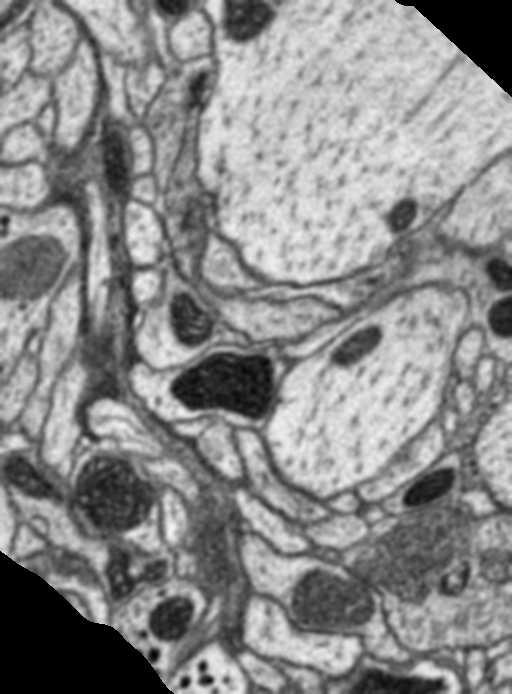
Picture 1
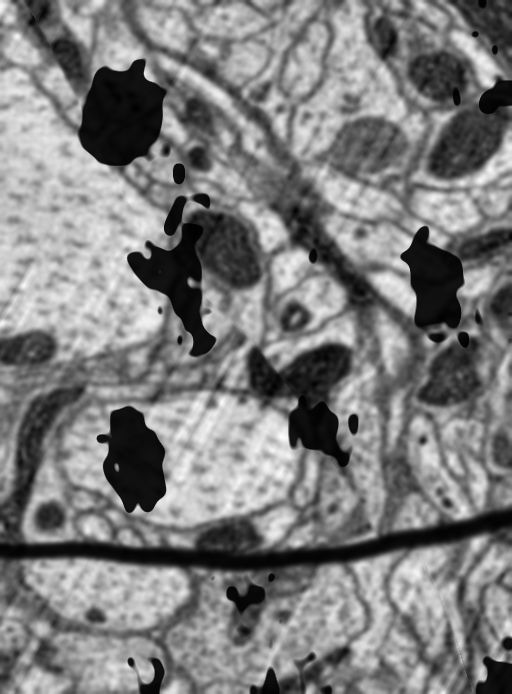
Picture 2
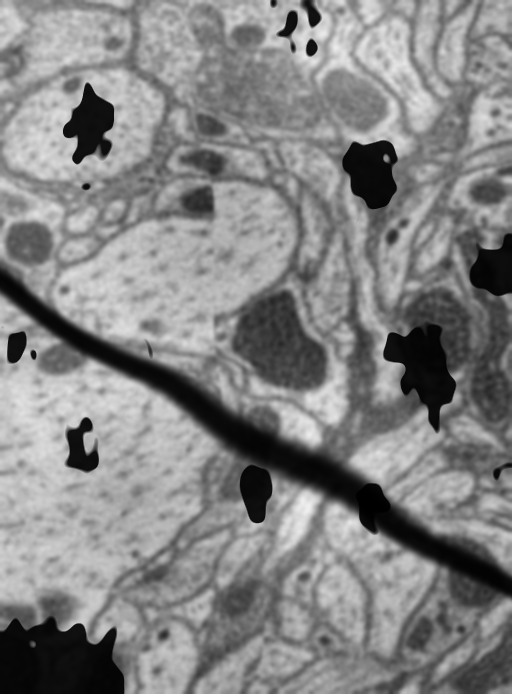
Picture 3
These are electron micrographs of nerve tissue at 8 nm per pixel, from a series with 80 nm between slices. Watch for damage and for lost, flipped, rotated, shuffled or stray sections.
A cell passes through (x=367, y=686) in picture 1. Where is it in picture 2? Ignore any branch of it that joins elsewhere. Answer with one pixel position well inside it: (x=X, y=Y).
(x=406, y=675)

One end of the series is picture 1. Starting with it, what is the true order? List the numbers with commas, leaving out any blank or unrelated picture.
1, 3, 2

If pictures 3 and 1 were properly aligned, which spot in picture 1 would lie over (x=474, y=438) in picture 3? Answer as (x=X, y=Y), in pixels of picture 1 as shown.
(x=23, y=438)

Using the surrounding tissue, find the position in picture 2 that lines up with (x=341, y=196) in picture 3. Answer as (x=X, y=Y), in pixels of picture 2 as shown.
(x=379, y=520)

